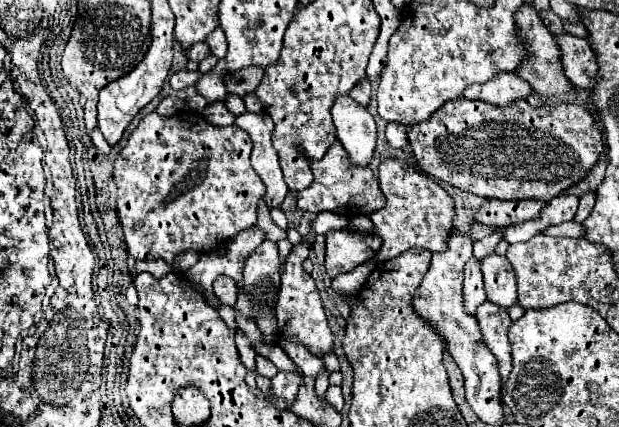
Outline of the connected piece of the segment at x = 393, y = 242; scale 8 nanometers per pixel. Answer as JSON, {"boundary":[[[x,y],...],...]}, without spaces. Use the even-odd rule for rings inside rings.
{"boundary":[[[382,160],[380,164],[380,188],[386,196],[386,206],[374,214],[370,220],[374,224],[374,234],[382,238],[382,248],[378,252],[378,260],[386,262],[410,248],[426,248],[430,252],[446,250],[448,236],[452,232],[452,216],[454,202],[434,180],[422,176],[412,166],[402,160]]]}

